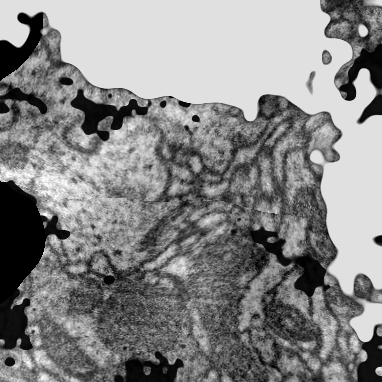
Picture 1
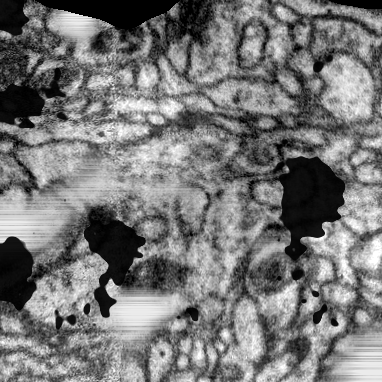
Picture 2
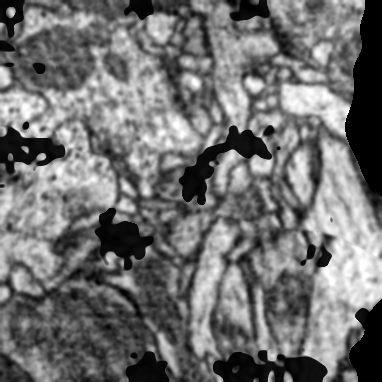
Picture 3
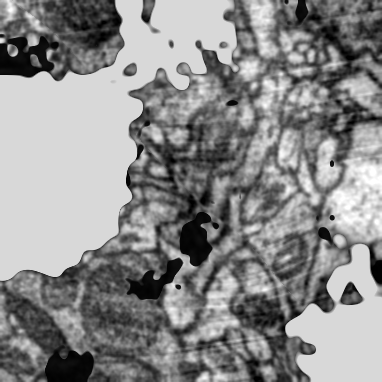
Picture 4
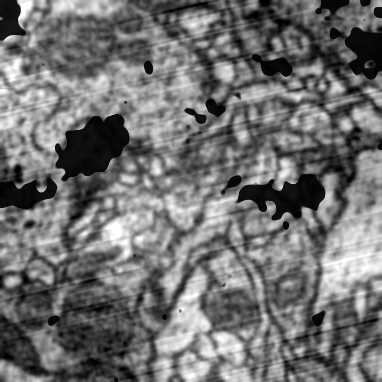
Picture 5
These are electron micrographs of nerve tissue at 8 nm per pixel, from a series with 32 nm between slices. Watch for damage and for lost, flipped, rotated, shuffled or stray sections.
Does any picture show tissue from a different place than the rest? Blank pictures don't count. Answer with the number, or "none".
2

